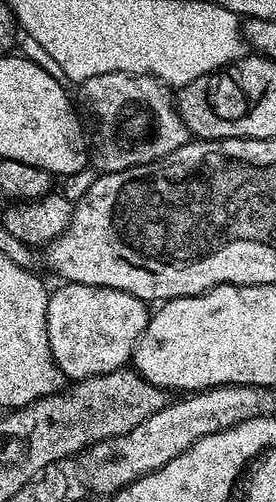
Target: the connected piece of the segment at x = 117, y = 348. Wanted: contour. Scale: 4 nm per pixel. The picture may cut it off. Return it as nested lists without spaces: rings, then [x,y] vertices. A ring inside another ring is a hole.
[[[64,282],[50,292],[47,301],[47,332],[53,361],[71,381],[88,379],[128,366],[135,342],[149,318],[148,304],[133,293],[112,287]]]

